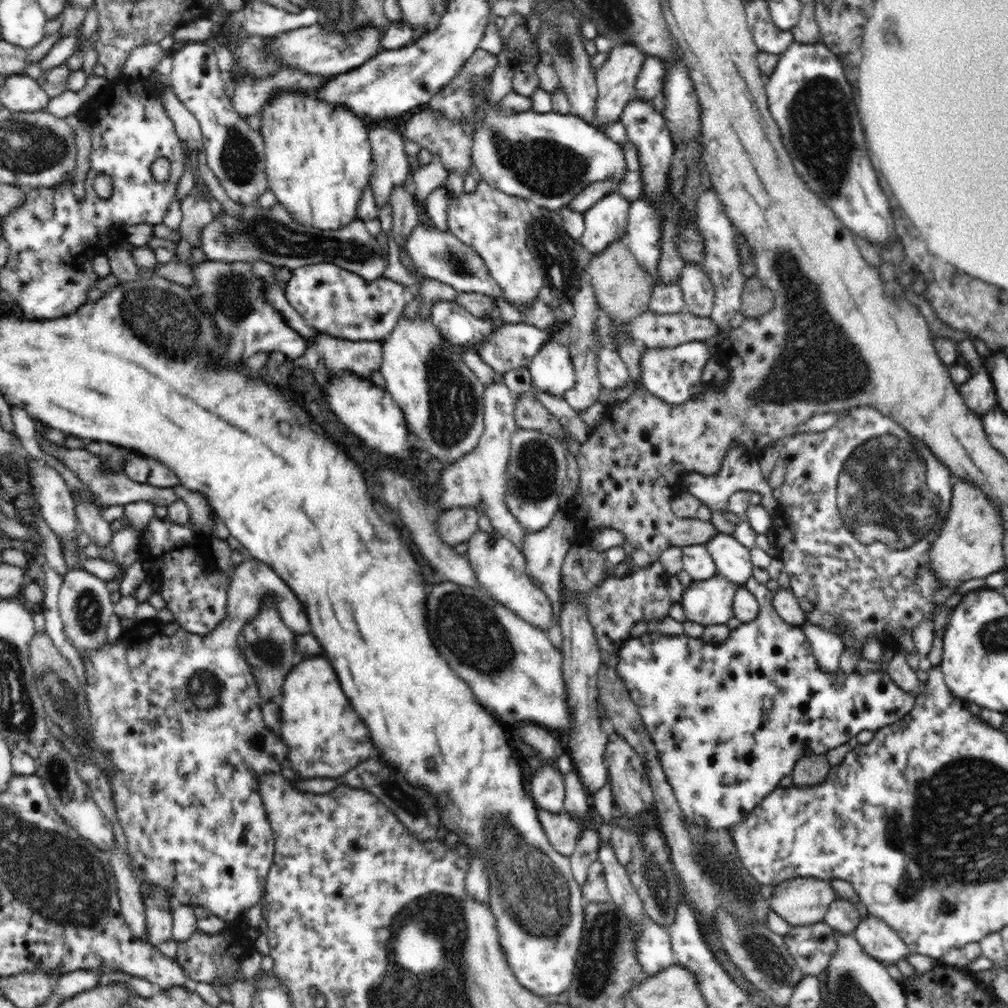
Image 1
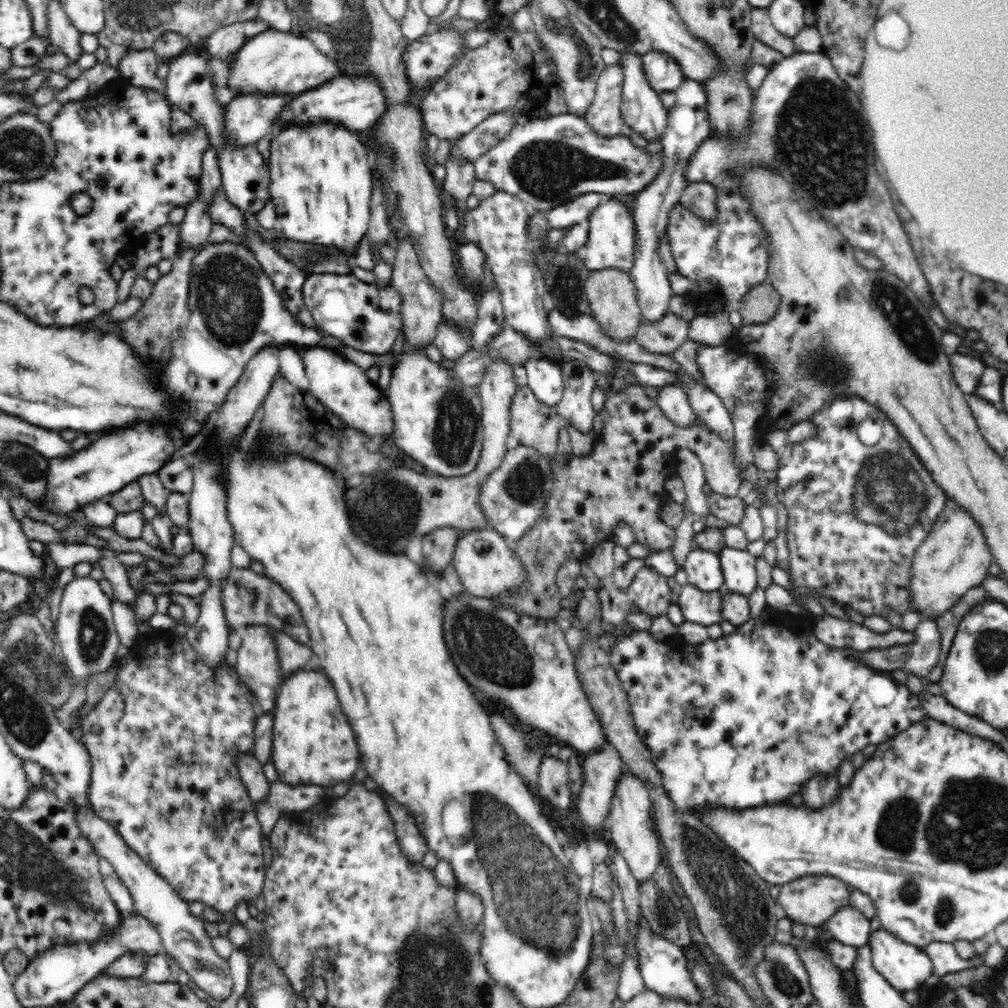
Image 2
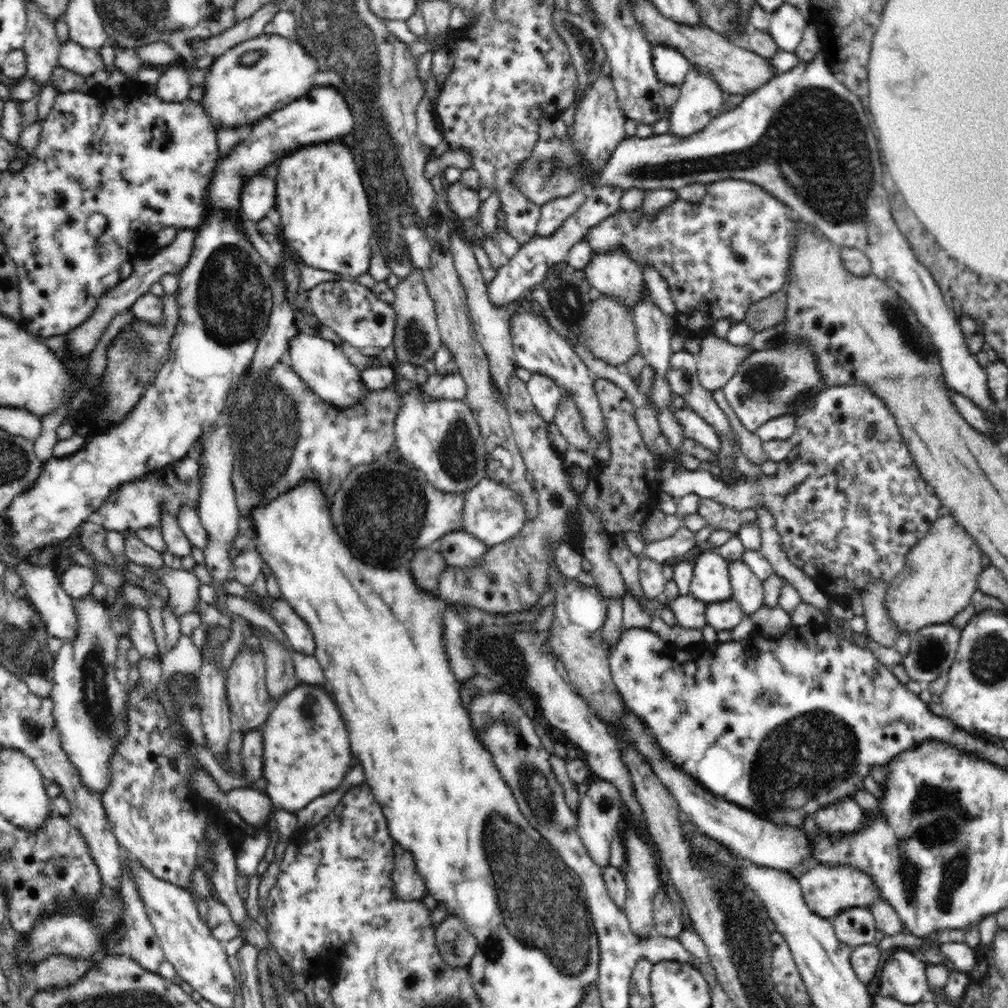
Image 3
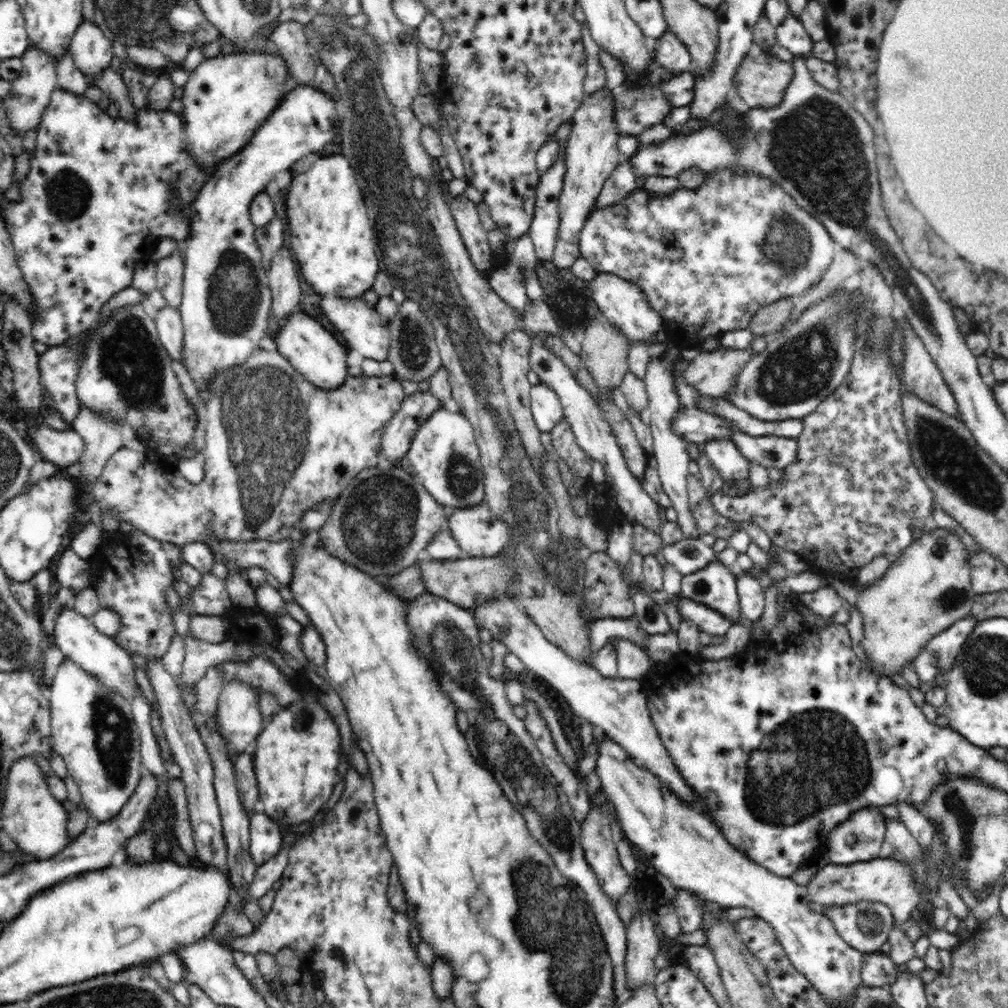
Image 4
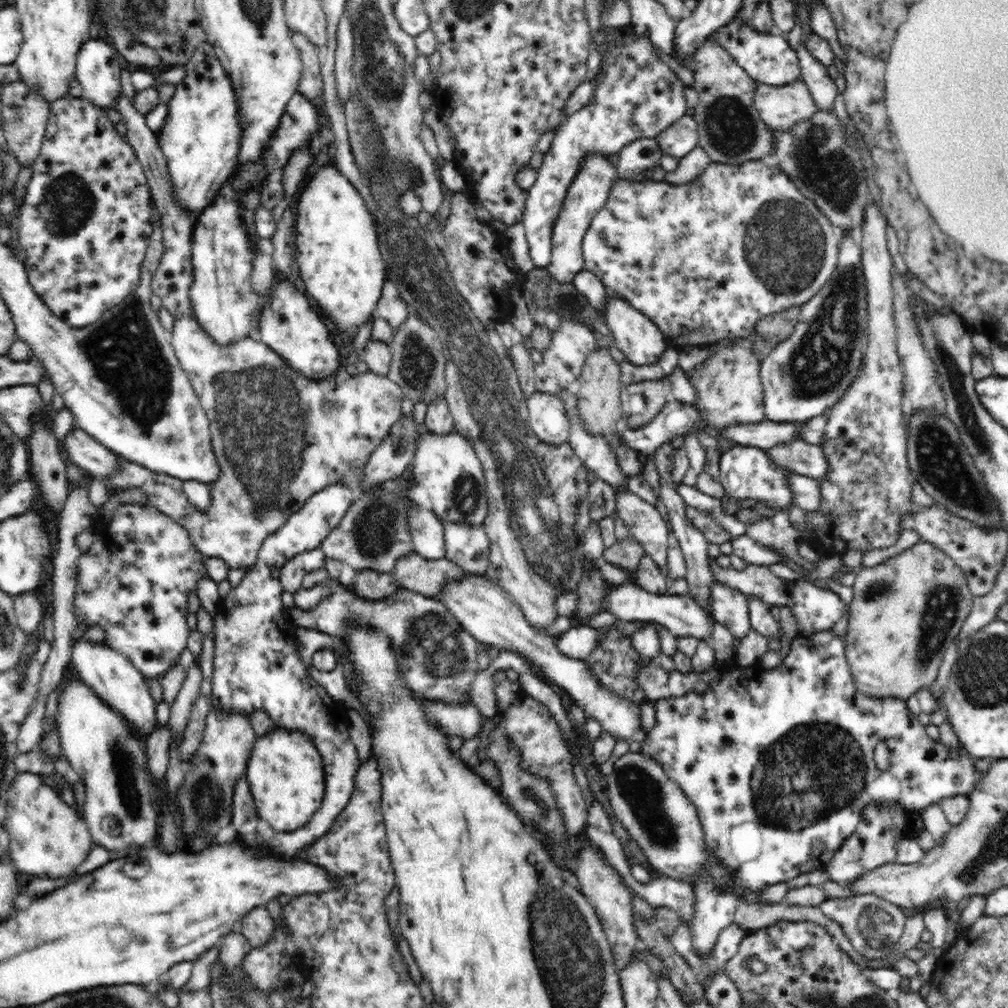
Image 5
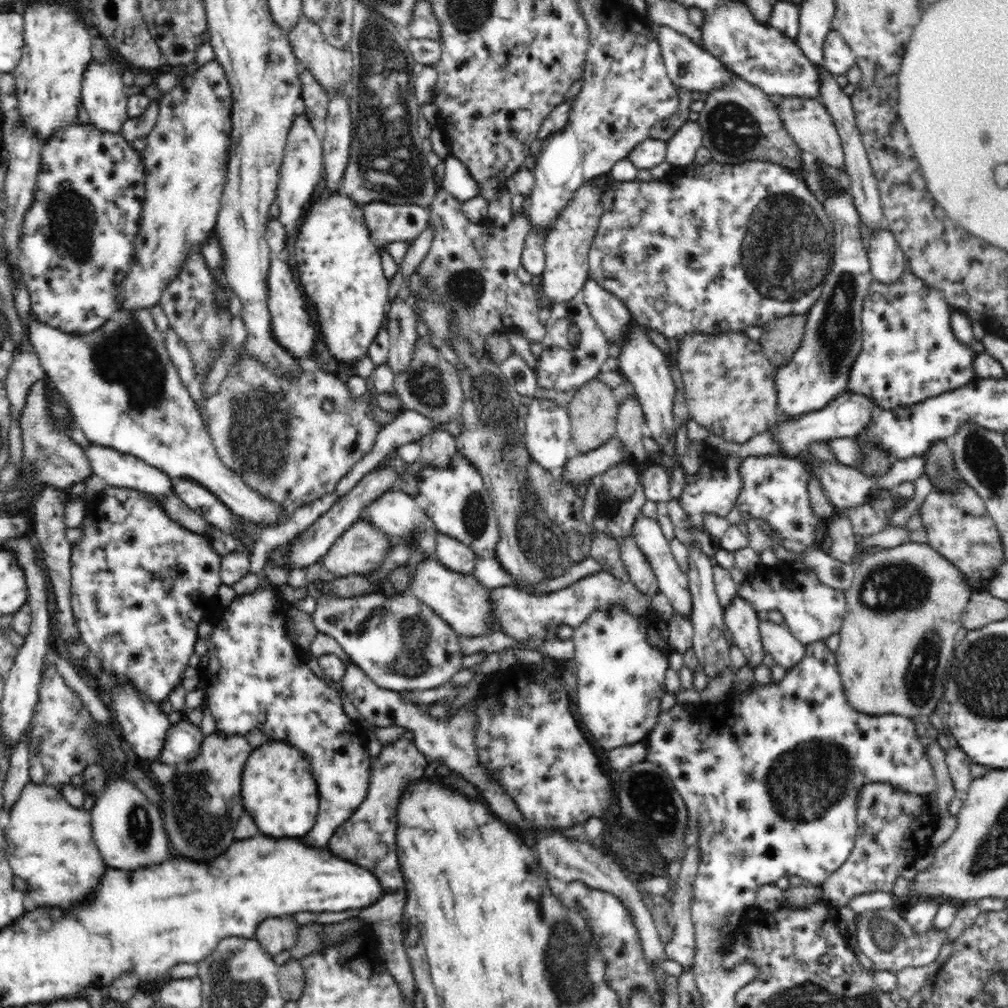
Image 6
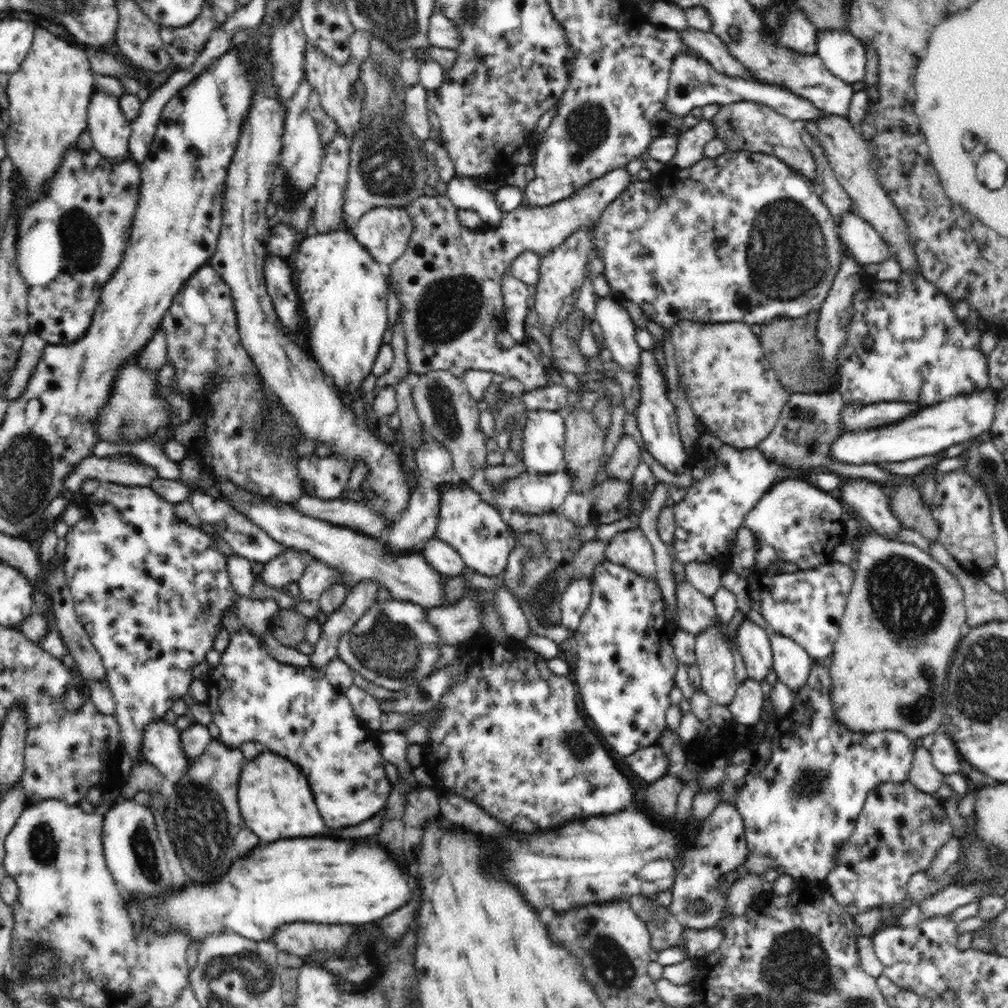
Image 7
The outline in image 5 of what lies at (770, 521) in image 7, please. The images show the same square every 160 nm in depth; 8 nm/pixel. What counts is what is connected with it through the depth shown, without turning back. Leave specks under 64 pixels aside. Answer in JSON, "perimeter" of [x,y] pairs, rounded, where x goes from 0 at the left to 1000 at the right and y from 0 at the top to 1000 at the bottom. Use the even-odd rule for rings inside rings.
{"perimeter":[[[731,441],[723,444],[714,452],[713,476],[722,493],[729,494],[731,497],[745,494],[770,507],[780,507],[789,498],[786,486],[782,481],[782,473],[785,472],[785,468],[773,464],[764,455],[764,452],[759,450],[758,445]]]}

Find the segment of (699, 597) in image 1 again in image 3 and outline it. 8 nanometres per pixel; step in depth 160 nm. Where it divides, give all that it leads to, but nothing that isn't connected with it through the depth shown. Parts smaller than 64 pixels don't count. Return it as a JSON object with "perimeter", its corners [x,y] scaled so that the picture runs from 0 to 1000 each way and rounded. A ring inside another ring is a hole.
{"perimeter":[[[685,587],[679,590],[660,590],[660,601],[665,603],[673,615],[673,620],[687,625],[695,624],[701,619],[699,605],[701,597],[692,595]]]}

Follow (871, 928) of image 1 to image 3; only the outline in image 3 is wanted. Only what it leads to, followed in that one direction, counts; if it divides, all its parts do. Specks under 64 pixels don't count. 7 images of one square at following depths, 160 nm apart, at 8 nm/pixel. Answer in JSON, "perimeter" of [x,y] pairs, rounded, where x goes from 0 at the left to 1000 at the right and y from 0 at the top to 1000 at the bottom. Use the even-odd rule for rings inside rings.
{"perimeter":[[[888,940],[878,945],[873,962],[873,981],[869,986],[903,997],[925,992],[919,959],[920,956],[903,942]]]}

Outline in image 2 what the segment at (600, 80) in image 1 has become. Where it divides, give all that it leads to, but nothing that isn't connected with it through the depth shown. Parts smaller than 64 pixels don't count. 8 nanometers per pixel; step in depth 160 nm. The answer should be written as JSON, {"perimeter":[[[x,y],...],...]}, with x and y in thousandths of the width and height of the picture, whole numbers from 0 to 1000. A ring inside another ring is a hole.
{"perimeter":[[[618,63],[601,65],[590,83],[590,97],[578,116],[593,135],[613,135],[620,123],[616,114]]]}

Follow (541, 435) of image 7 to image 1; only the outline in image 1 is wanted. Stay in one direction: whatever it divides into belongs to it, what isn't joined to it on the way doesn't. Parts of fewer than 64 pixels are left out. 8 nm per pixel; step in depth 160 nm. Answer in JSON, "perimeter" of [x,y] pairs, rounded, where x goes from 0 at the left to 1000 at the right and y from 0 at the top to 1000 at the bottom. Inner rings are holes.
{"perimeter":[[[563,318],[548,323],[546,337],[536,343],[523,363],[527,379],[543,392],[559,392],[570,380],[570,369],[564,352]]]}

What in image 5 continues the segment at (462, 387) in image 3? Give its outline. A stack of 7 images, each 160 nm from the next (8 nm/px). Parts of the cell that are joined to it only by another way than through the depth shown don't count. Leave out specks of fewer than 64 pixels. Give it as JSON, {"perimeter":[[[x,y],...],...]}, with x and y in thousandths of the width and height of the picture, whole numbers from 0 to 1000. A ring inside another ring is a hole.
{"perimeter":[[[399,412],[386,433],[367,452],[359,473],[360,486],[397,473],[410,458],[415,435],[416,427],[409,413]]]}

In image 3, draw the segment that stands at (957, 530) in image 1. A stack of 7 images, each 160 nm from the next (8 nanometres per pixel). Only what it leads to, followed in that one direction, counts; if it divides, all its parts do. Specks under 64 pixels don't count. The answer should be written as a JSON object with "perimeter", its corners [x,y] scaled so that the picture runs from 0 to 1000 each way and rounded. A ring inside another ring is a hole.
{"perimeter":[[[944,511],[931,513],[921,530],[905,542],[897,563],[879,583],[877,599],[892,627],[904,631],[913,623],[942,618],[950,607],[958,603],[976,566],[974,550],[967,536]]]}

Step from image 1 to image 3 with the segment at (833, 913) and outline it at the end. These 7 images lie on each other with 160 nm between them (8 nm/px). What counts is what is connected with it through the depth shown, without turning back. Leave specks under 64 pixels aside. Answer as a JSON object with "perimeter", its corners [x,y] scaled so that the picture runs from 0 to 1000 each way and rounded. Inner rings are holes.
{"perimeter":[[[861,900],[841,901],[827,910],[828,927],[833,936],[841,937],[843,940],[868,938],[871,934],[871,924],[868,912]]]}

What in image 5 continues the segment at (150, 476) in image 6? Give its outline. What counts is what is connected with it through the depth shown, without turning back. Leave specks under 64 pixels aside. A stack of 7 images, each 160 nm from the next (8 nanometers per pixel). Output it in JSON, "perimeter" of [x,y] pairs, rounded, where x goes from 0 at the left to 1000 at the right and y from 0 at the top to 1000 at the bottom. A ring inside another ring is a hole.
{"perimeter":[[[79,425],[65,433],[63,448],[66,449],[68,458],[93,474],[109,474],[118,468],[118,453]]]}

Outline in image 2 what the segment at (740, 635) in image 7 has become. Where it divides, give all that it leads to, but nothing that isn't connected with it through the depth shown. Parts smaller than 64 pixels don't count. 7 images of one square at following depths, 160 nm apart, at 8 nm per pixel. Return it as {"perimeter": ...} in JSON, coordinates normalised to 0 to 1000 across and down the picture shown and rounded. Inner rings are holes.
{"perimeter":[[[688,543],[683,550],[678,565],[683,576],[697,587],[718,584],[718,571],[712,549]]]}

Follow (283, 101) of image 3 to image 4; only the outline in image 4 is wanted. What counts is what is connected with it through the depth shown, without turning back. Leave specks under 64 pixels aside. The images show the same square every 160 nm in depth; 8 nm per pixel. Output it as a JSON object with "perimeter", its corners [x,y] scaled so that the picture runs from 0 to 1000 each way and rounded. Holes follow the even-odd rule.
{"perimeter":[[[224,50],[214,57],[204,59],[189,70],[183,85],[183,95],[180,98],[182,107],[179,113],[183,116],[184,123],[181,131],[182,140],[186,143],[186,149],[189,151],[193,161],[206,167],[209,173],[220,159],[232,155],[242,147],[278,100],[282,99],[283,83],[288,76],[289,71],[281,56],[270,50],[239,54]]]}

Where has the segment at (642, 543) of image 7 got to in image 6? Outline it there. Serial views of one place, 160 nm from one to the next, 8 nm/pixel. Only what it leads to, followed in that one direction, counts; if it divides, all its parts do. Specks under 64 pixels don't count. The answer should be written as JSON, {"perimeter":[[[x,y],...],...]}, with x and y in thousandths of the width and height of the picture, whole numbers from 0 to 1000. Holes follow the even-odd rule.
{"perimeter":[[[627,532],[613,535],[615,541],[615,554],[621,566],[622,574],[635,587],[643,591],[648,591],[654,586],[654,577],[643,559],[641,551],[637,549],[635,543]]]}

